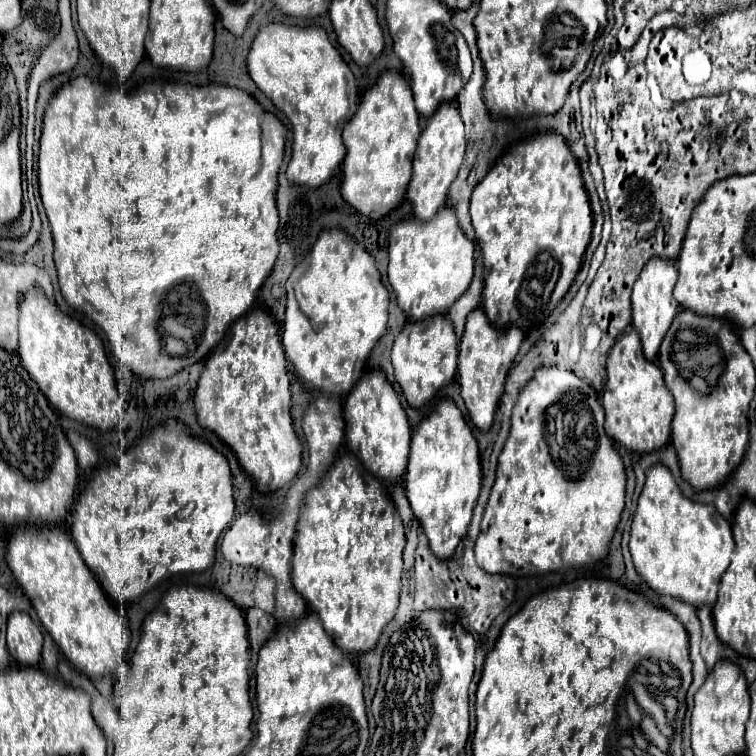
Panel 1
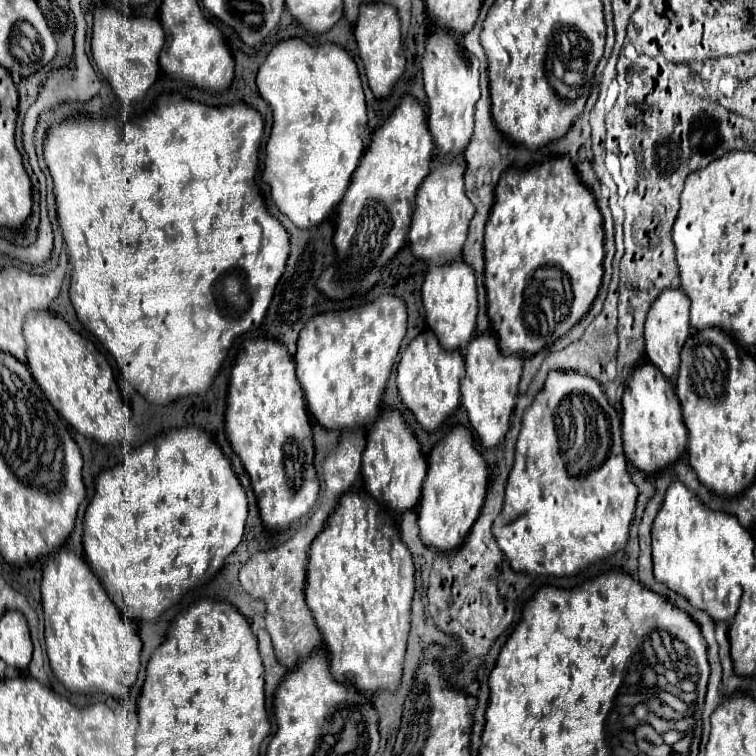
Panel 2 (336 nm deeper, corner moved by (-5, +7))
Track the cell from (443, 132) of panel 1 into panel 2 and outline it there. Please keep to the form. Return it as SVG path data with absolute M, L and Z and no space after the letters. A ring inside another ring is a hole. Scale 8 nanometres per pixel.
M442 156L434 158L432 170L420 184L414 198L414 214L408 240L416 258L426 262L448 262L462 256L468 224L474 214L474 206L464 194L464 172L464 160L442 160Z

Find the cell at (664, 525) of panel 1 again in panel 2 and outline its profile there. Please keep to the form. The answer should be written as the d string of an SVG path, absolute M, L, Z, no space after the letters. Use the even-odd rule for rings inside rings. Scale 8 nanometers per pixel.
M674 478L652 524L652 560L654 578L658 582L682 594L686 600L690 600L690 604L694 604L694 608L702 608L712 620L730 620L736 614L742 596L738 572L754 564L754 538L740 526L736 516L710 510L694 492L690 492L678 478Z

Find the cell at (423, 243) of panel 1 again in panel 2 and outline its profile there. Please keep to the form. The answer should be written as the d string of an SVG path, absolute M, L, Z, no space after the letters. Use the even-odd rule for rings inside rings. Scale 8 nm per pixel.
M460 258L454 260L454 264L430 264L422 284L422 304L426 312L426 324L438 336L440 344L446 350L464 348L474 336L478 312L476 276L470 264Z

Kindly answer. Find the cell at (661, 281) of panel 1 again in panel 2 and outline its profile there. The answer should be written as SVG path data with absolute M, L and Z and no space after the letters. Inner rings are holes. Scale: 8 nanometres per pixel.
M666 288L666 292L658 294L658 300L650 306L644 326L644 340L646 340L646 358L668 378L678 372L680 366L680 350L690 334L690 320L688 320L688 296L680 288Z

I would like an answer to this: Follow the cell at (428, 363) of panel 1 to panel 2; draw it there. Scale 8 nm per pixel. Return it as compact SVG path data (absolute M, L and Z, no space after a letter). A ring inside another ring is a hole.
M424 330L422 334L418 334L404 350L398 364L398 378L396 378L400 398L426 432L436 430L460 406L462 376L466 376L462 354L446 352L438 344L438 338L434 336L434 332L430 330Z

